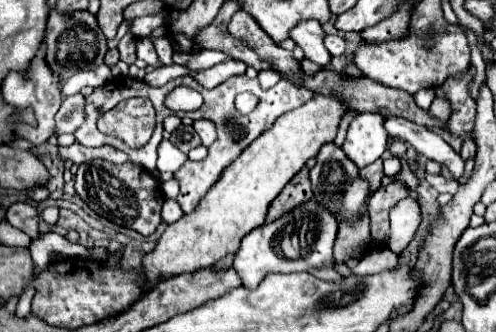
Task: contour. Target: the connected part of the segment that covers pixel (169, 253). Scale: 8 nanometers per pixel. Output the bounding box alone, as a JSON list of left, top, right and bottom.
[142,93,346,285]

